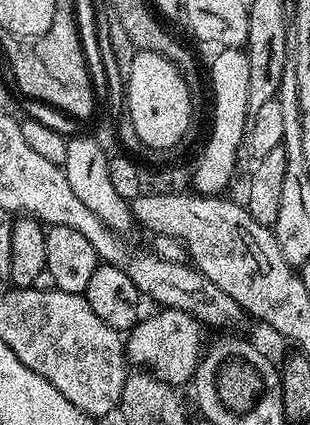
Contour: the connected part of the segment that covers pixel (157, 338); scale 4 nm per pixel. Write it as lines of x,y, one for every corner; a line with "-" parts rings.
160,308
153,318
141,317
140,321
127,331
126,357
133,367
143,368
170,385
183,388
196,377
196,369
206,349
205,327
192,314
181,310

